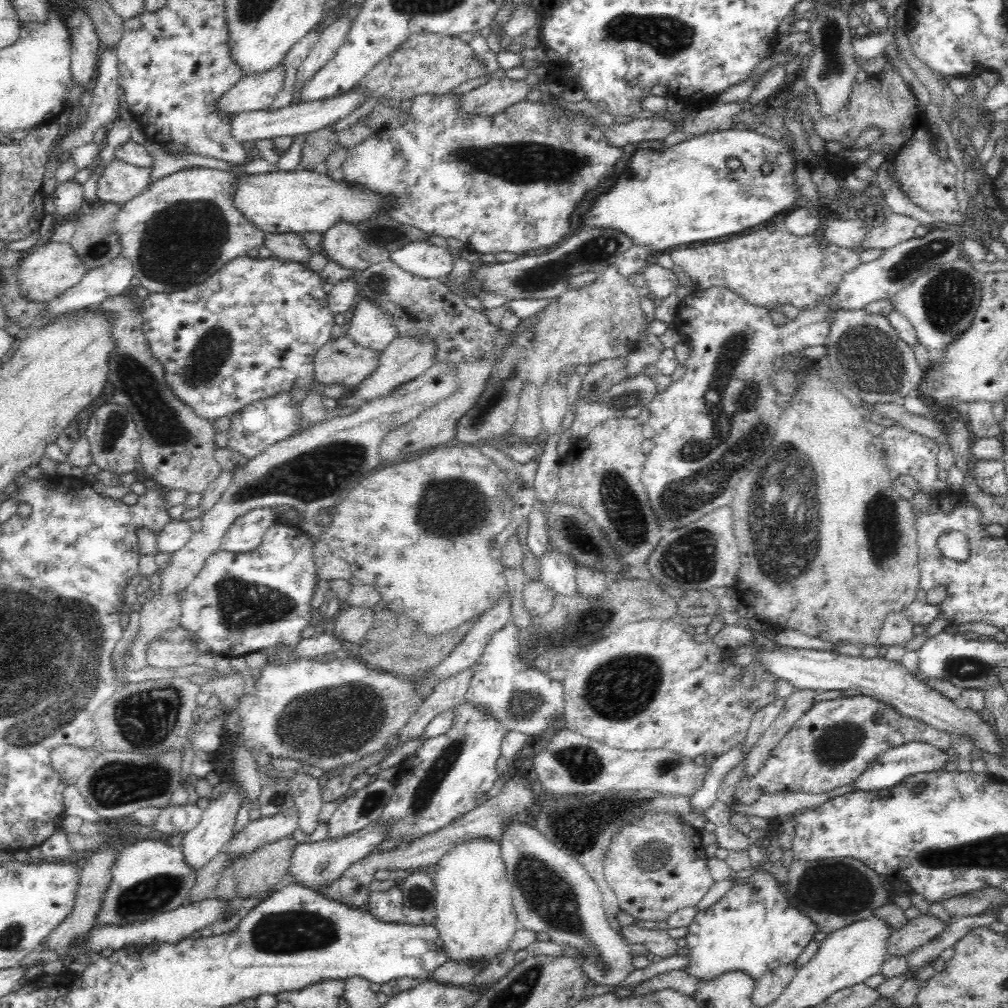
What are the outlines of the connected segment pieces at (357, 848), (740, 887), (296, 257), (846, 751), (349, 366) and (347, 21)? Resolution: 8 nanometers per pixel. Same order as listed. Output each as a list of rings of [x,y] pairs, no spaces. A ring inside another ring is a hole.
[[[372,821],[362,830],[342,838],[327,838],[318,842],[298,843],[292,850],[288,873],[294,875],[296,883],[322,894],[329,882],[340,878],[340,875],[352,864],[368,856],[377,846],[380,846],[386,836],[388,836],[386,823]]]
[[[762,869],[747,876],[748,882],[732,885],[719,901],[699,910],[688,926],[686,951],[690,965],[683,970],[701,984],[734,971],[758,980],[774,968],[795,963],[818,932],[810,917],[790,905],[786,883],[780,886]]]
[[[265,233],[263,245],[272,251],[274,257],[306,264],[313,253],[302,240],[299,233]]]
[[[864,695],[823,700],[813,704],[786,733],[783,740],[772,750],[760,770],[749,777],[742,777],[736,785],[733,804],[750,806],[762,794],[776,792],[808,792],[824,794],[854,782],[886,750],[897,748],[910,742],[922,742],[936,746],[945,752],[952,748],[952,736],[944,730],[936,730],[915,718],[908,718],[894,710],[893,706]]]
[[[347,332],[330,339],[314,357],[315,386],[321,390],[330,384],[341,384],[350,391],[372,376],[380,354],[378,350],[354,343]]]
[[[350,16],[338,18],[332,22],[326,30],[319,35],[319,40],[314,44],[308,57],[298,67],[296,72],[296,80],[293,81],[294,94],[287,100],[290,104],[298,104],[299,90],[303,84],[313,75],[325,66],[340,49],[340,46],[345,42],[346,34],[352,27],[353,19]]]

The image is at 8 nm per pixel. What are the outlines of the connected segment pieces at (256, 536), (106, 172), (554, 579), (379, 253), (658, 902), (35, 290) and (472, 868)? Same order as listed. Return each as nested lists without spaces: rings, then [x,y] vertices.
[[[258,508],[246,512],[228,528],[221,549],[240,554],[258,548],[264,534],[277,519],[272,509]]]
[[[116,159],[111,160],[101,170],[96,189],[97,202],[122,205],[131,198],[137,197],[153,183],[152,178],[149,178],[151,172],[150,167],[139,167]]]
[[[547,549],[537,562],[539,580],[548,588],[564,596],[576,594],[576,571],[572,561],[558,549]]]
[[[346,221],[333,224],[322,235],[322,254],[347,270],[360,272],[390,257],[388,250],[370,244],[356,225]]]
[[[646,814],[644,818],[626,824],[614,834],[602,861],[605,881],[616,895],[619,907],[637,921],[666,921],[671,912],[696,906],[714,883],[707,867],[705,848],[701,845],[700,830],[688,826],[675,814]]]
[[[45,239],[34,247],[32,254],[21,258],[16,266],[18,286],[23,297],[30,302],[47,303],[55,299],[71,286],[77,285],[88,269],[78,258],[76,251],[69,242],[52,242]]]
[[[476,837],[469,841],[458,843],[452,850],[449,850],[433,867],[432,875],[433,883],[435,884],[437,893],[435,894],[435,922],[434,925],[438,929],[439,939],[442,940],[443,950],[447,953],[447,957],[453,962],[487,962],[487,965],[492,962],[498,955],[504,953],[510,946],[516,930],[519,928],[517,914],[513,907],[513,898],[511,895],[511,886],[508,883],[506,876],[506,867],[501,855],[501,845],[492,839],[486,837]]]

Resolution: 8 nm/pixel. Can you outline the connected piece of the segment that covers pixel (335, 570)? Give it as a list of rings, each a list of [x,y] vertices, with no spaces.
[[[322,541],[314,543],[314,564],[317,580],[347,580],[352,581],[352,571],[348,562],[338,558],[330,552],[330,549]]]

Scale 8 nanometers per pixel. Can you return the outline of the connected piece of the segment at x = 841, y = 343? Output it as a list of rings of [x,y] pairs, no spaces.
[[[836,310],[830,320],[828,340],[826,341],[827,357],[830,360],[831,372],[841,384],[856,392],[864,402],[900,403],[902,398],[910,391],[917,390],[924,378],[922,368],[914,358],[914,349],[900,338],[894,327],[890,325],[887,317],[881,314],[868,314],[860,310]]]

